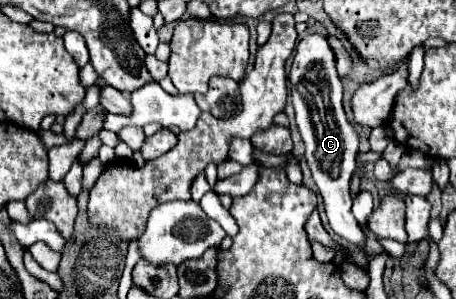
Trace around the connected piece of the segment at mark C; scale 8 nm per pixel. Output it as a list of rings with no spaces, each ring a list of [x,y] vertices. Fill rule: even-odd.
[[[325,33],[305,35],[295,49],[293,67],[289,73],[291,101],[297,115],[297,127],[305,143],[305,159],[323,195],[329,225],[339,237],[363,249],[367,235],[363,233],[363,229],[359,227],[359,223],[355,221],[351,213],[351,195],[349,195],[349,183],[355,171],[359,135],[353,131],[353,125],[345,117],[345,111],[341,105],[343,87],[341,87],[335,65],[337,61],[329,45],[329,35]]]

